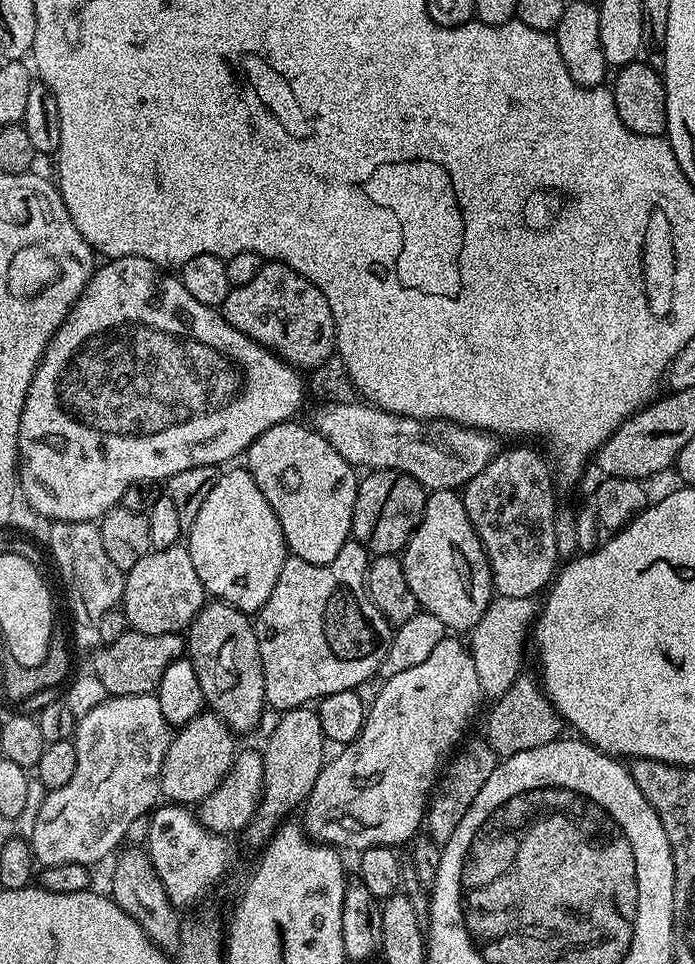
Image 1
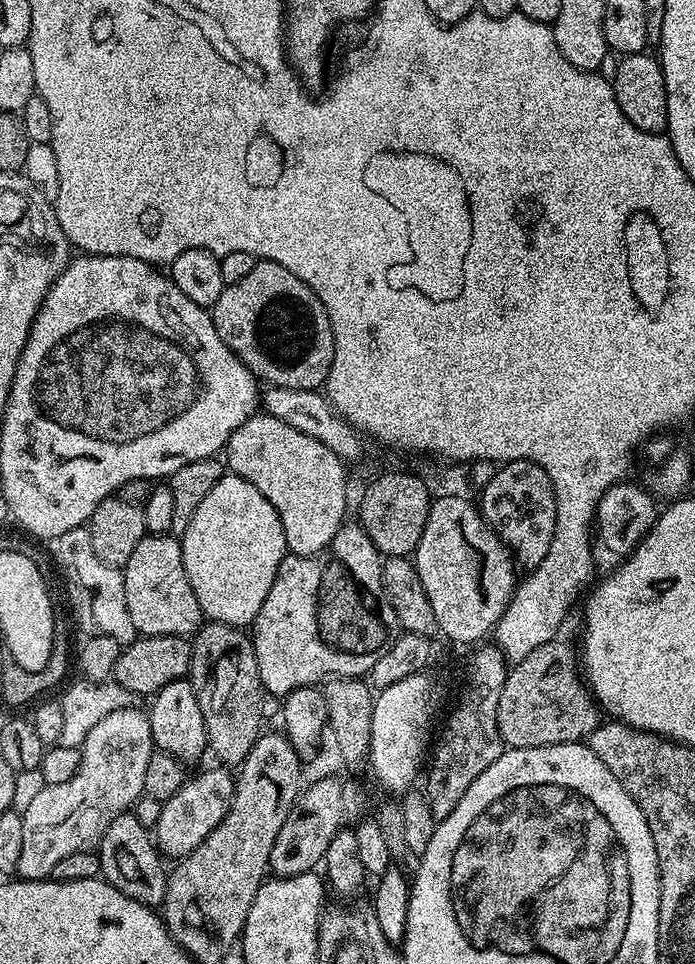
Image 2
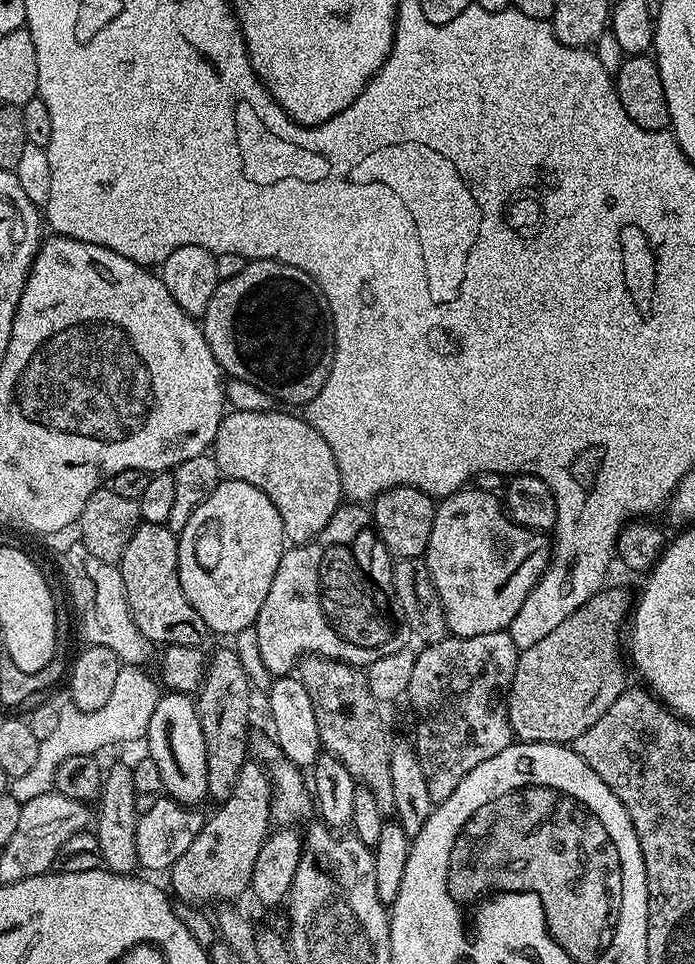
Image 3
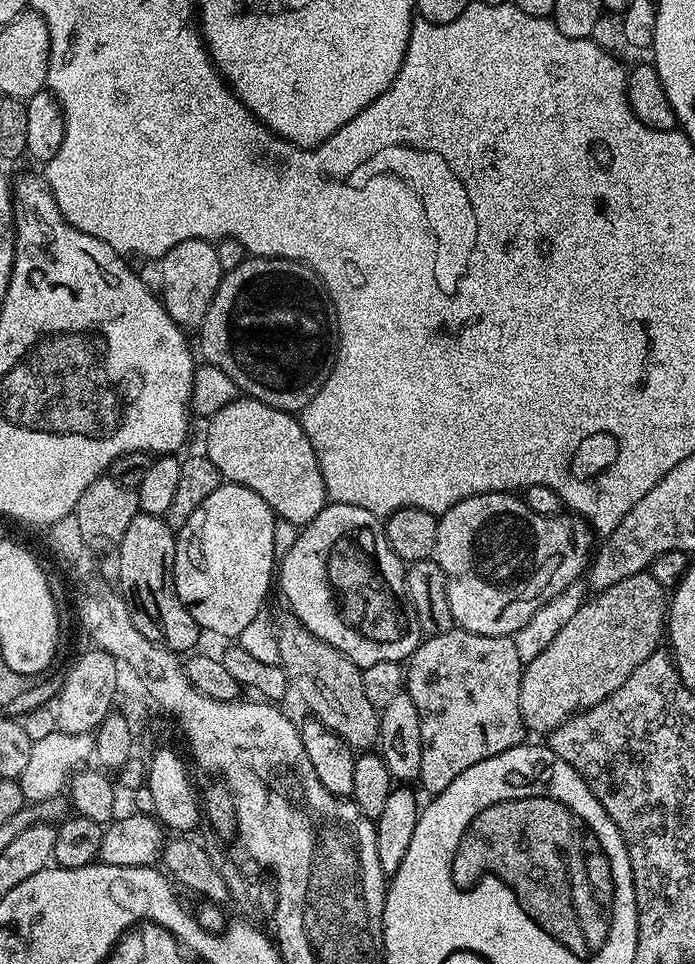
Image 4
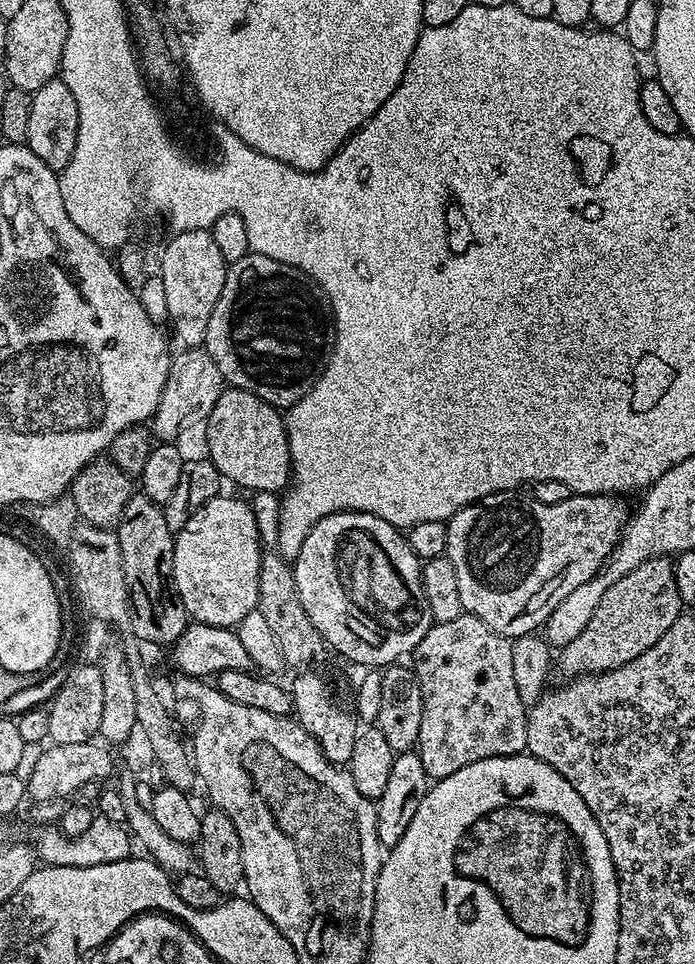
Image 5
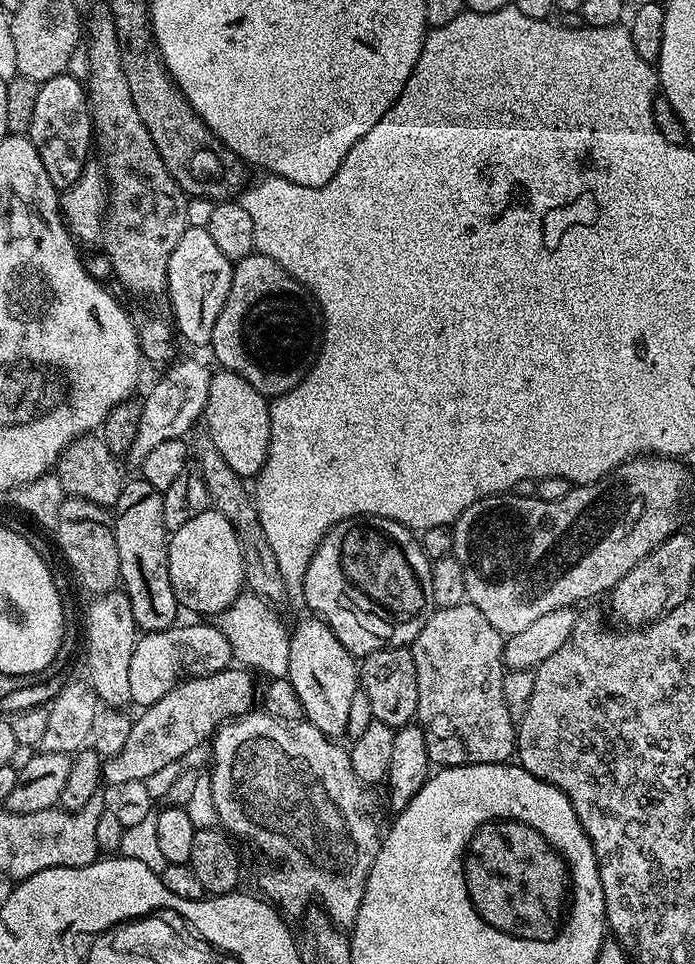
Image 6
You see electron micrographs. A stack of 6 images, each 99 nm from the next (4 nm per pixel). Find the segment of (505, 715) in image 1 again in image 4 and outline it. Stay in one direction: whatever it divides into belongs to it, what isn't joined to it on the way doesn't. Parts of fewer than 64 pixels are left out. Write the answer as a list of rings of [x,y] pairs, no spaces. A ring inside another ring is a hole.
[[[645,570],[634,574],[630,578],[622,578],[622,582],[614,582],[614,586],[601,588],[595,594],[589,595],[579,610],[554,634],[554,642],[542,650],[533,660],[523,665],[520,674],[520,693],[518,694],[518,706],[522,714],[522,722],[529,733],[541,732],[547,734],[566,722],[577,712],[593,708],[598,702],[602,702],[646,658],[650,658],[652,652],[661,647],[662,637],[666,632],[666,617],[668,614],[669,593],[658,582],[654,582],[651,571]]]

